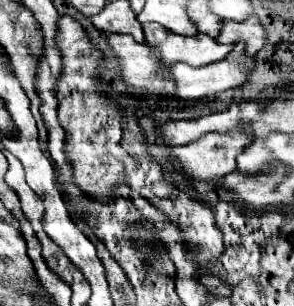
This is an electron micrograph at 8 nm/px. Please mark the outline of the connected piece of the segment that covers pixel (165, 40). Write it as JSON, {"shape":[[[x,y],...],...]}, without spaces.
{"shape":[[[145,23],[143,33],[145,43],[159,53],[159,61],[163,65],[185,61],[193,67],[201,67],[223,59],[233,49],[233,45],[215,43],[215,39],[203,33],[197,33],[193,37],[175,35],[159,23]]]}

